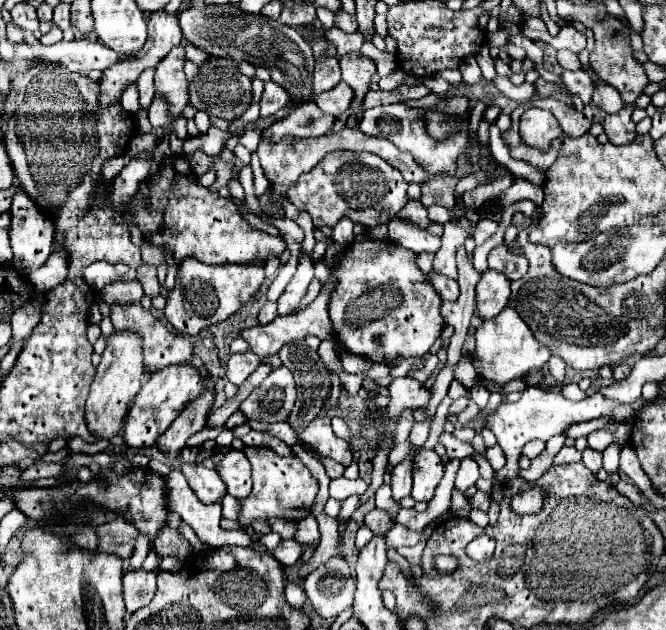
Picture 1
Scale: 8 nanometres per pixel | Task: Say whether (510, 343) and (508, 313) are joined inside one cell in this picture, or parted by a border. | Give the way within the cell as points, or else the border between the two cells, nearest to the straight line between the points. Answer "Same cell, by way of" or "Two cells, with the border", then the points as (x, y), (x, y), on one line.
Same cell, by way of (507, 328)

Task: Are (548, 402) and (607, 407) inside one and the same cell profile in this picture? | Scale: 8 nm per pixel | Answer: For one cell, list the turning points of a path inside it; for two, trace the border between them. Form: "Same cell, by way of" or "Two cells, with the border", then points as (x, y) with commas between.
Same cell, by way of (577, 409)

